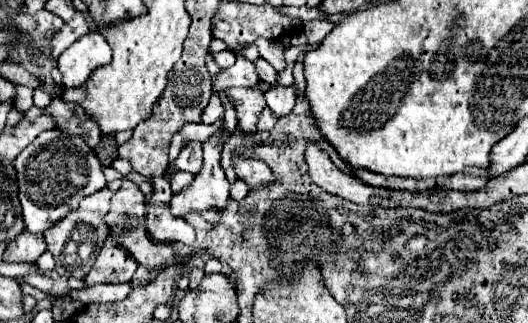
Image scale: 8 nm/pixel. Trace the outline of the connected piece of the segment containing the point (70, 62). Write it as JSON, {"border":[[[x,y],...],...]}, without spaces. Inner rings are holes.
{"border":[[[98,31],[86,33],[58,57],[62,85],[66,89],[84,85],[86,79],[90,77],[90,73],[96,67],[110,63],[110,59],[112,59],[112,51],[110,51],[106,39]]]}

